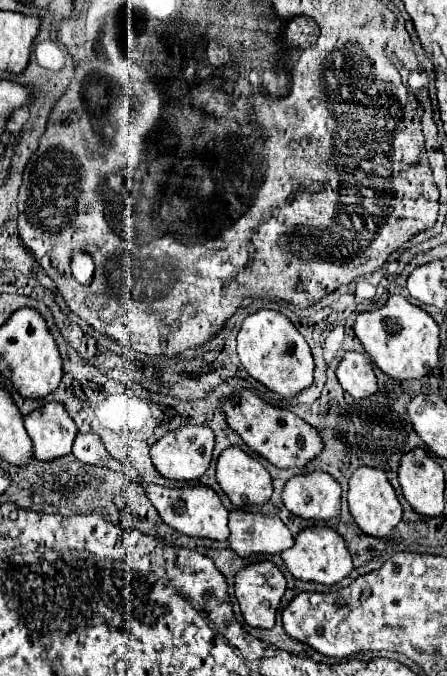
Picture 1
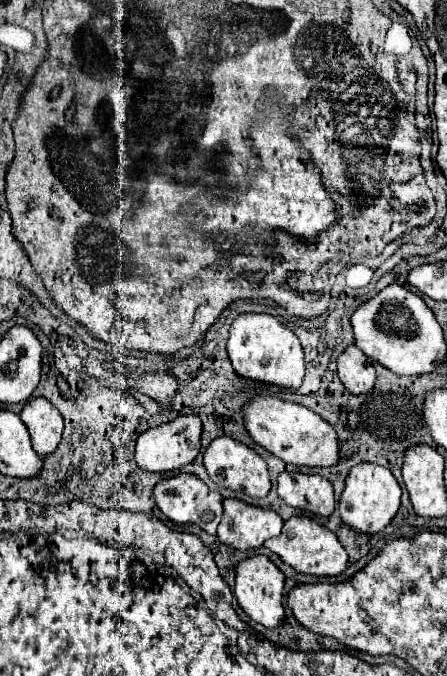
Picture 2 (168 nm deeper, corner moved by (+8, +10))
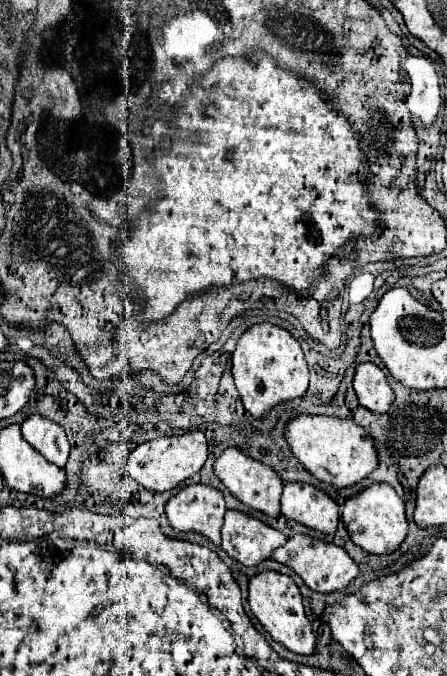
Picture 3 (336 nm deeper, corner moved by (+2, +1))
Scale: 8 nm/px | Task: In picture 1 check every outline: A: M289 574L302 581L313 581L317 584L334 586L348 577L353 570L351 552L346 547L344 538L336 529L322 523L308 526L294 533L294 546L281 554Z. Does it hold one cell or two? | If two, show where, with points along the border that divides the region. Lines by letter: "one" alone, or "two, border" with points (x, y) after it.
A: one

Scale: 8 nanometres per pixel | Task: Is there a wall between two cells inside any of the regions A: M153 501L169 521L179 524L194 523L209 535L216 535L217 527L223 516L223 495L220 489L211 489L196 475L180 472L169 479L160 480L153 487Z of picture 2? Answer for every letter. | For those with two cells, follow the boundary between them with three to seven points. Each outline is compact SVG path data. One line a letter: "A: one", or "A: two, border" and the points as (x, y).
A: one

